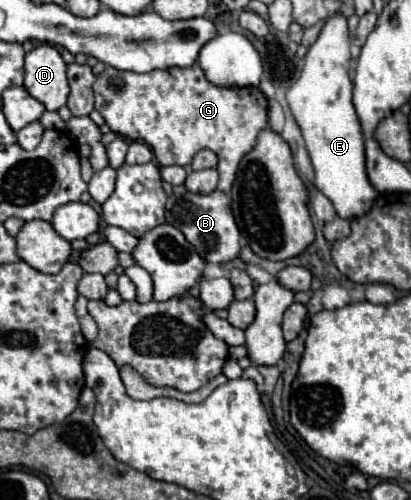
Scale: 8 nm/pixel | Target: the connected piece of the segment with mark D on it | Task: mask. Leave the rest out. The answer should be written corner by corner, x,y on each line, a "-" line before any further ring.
42,44
26,54
24,88
38,98
46,110
60,110
66,106
70,86
66,78
66,62
54,46

